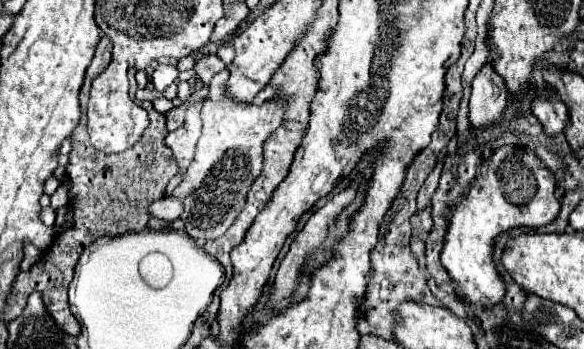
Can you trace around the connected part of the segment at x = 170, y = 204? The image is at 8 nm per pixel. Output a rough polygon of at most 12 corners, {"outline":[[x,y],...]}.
{"outline":[[166,196],[148,206],[156,218],[172,222],[182,216],[184,204]]}

